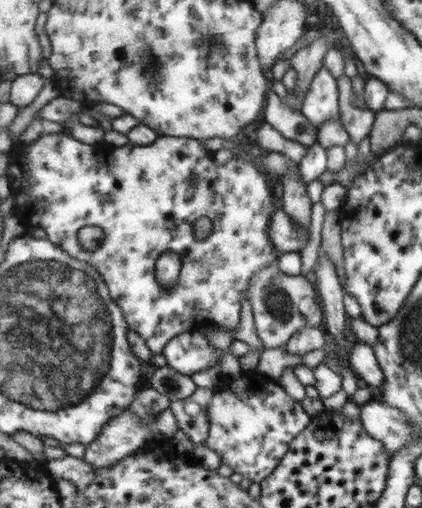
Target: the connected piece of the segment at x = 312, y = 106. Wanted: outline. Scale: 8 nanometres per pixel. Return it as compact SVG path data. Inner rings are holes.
M322 67L314 77L301 113L318 129L327 120L341 122L341 91L339 81Z

